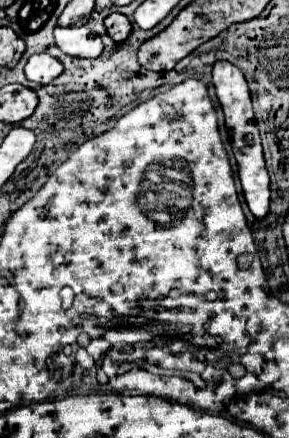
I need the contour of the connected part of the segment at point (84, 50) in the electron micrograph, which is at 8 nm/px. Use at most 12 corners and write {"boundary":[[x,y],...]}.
{"boundary":[[56,27],[56,47],[96,59],[102,41],[88,27]]}

